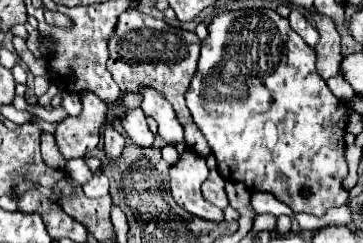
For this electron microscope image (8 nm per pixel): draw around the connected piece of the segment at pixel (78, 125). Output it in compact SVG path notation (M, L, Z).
M84 92L80 96L82 112L78 116L68 116L56 129L54 138L58 150L66 160L86 156L90 150L98 146L100 128L106 122L106 104L92 92Z

